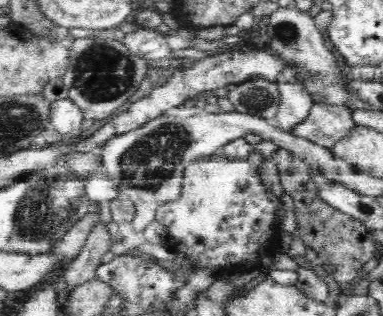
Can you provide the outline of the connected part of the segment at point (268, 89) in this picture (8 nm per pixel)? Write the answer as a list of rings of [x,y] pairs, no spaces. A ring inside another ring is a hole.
[[[261,77],[249,78],[245,82],[235,83],[235,88],[226,94],[227,100],[233,104],[238,114],[255,116],[273,128],[279,125],[278,107],[280,92],[277,83]]]

